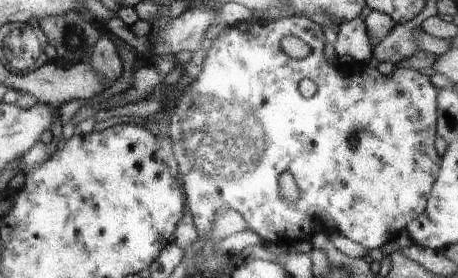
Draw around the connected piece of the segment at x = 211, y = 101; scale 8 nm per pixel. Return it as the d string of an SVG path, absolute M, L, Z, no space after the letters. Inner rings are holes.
M291 16L277 21L258 20L242 21L240 24L228 26L207 51L207 58L201 74L195 81L188 82L180 89L177 107L174 108L169 119L168 134L172 139L172 149L175 158L180 163L182 176L182 190L185 205L192 212L198 234L203 235L210 226L210 220L226 206L234 209L244 217L248 230L256 234L263 245L271 248L279 246L291 251L291 244L295 241L310 241L316 232L326 232L328 235L337 232L361 244L364 249L378 251L385 243L396 241L398 234L412 221L424 213L427 199L433 188L436 174L440 171L441 157L435 148L437 135L437 88L431 84L430 77L419 74L412 68L395 68L391 78L382 76L375 67L367 64L340 66L326 60L323 48L327 39L322 27L305 16ZM284 36L296 36L304 42L311 42L312 52L303 59L292 59L286 56L280 48L280 40ZM303 79L310 79L318 87L312 98L304 98L299 92L299 84ZM290 172L299 189L296 203L285 202L279 194L278 178L280 174Z

